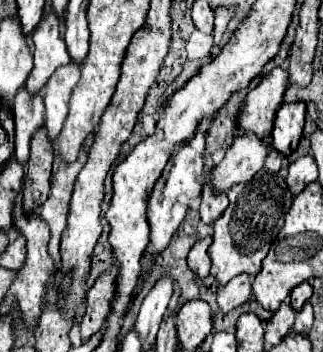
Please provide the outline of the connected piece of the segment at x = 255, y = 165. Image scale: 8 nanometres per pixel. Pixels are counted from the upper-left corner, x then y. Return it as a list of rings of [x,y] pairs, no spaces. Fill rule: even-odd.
[[[254,132],[238,136],[228,148],[224,160],[212,170],[216,190],[226,192],[236,182],[248,182],[264,166],[270,150],[270,144]]]

